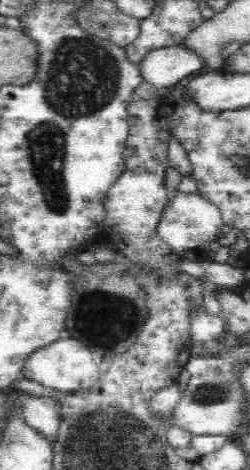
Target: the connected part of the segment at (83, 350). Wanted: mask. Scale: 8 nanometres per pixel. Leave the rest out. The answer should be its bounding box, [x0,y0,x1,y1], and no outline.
[22,338,99,396]

